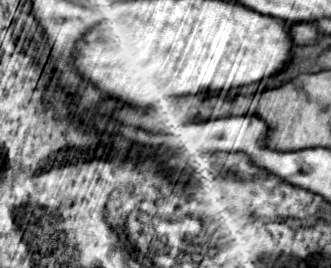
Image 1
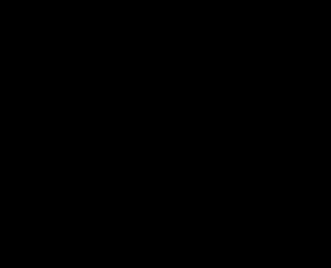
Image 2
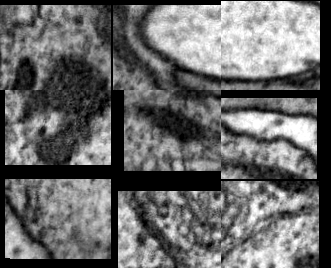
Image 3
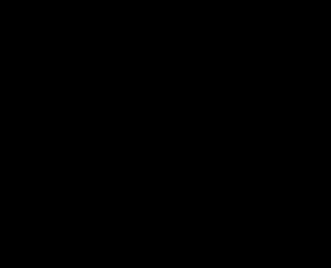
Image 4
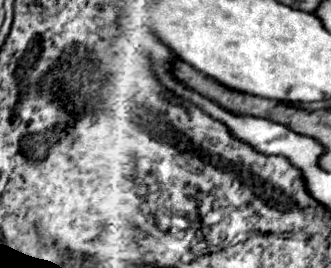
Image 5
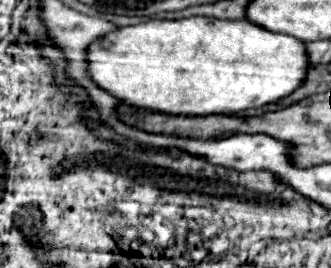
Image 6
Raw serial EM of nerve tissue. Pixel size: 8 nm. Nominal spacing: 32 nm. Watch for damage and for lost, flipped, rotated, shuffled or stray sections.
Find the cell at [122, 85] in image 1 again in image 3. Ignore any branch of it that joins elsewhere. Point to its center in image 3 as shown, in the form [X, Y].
[221, 30]

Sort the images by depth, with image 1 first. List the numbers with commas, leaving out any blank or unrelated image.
1, 6, 5, 3

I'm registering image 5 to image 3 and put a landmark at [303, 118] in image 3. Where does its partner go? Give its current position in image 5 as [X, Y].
[308, 138]

